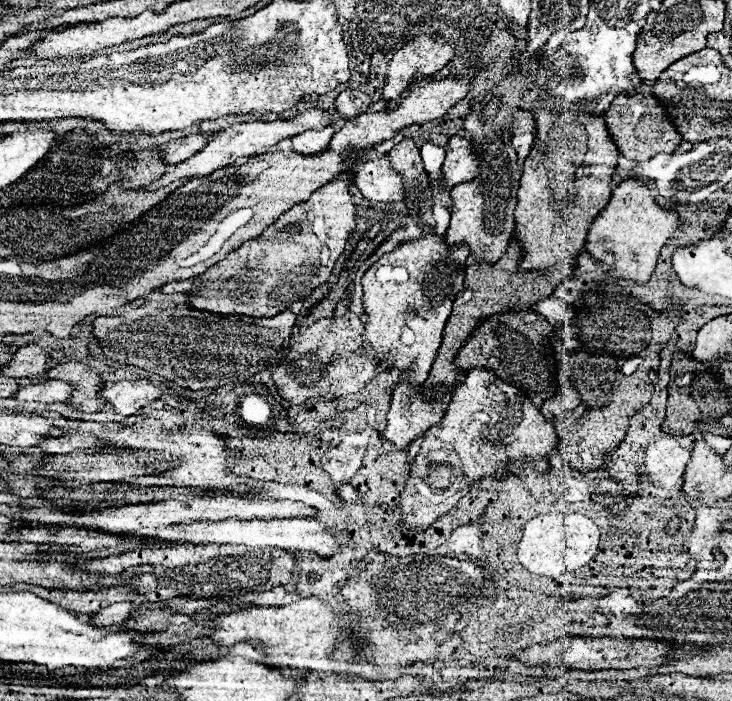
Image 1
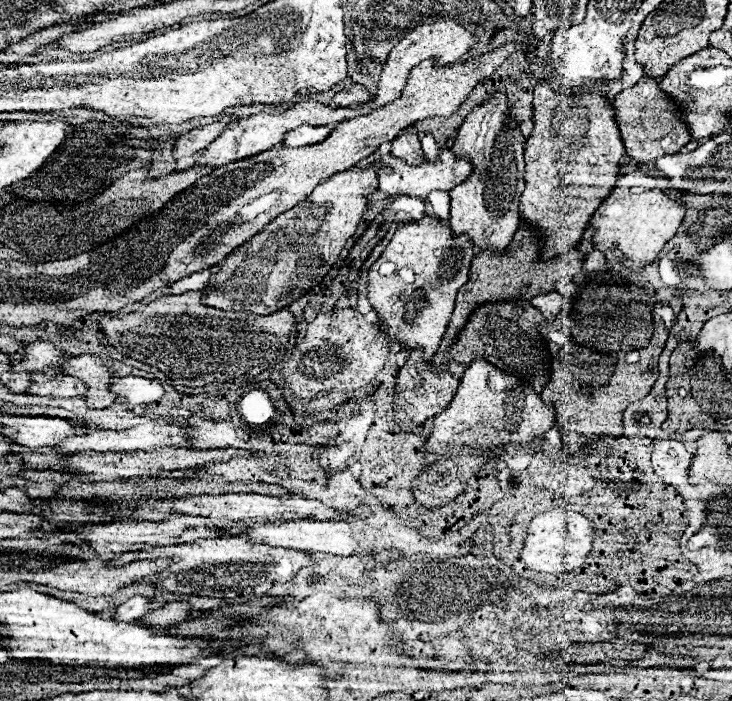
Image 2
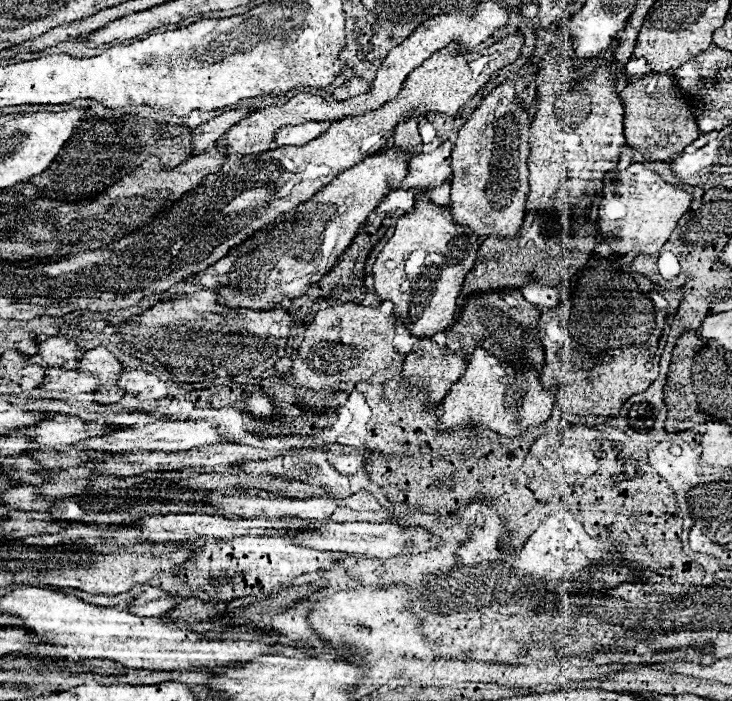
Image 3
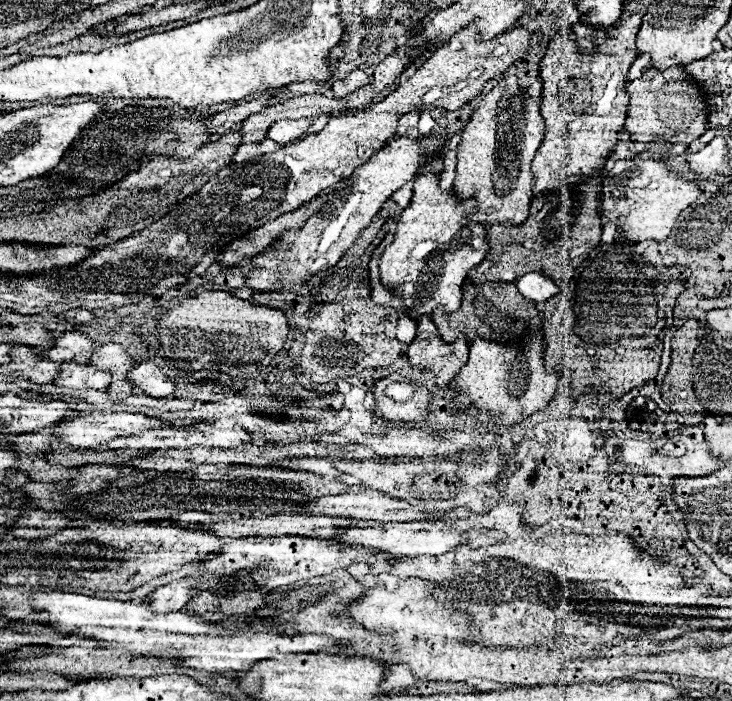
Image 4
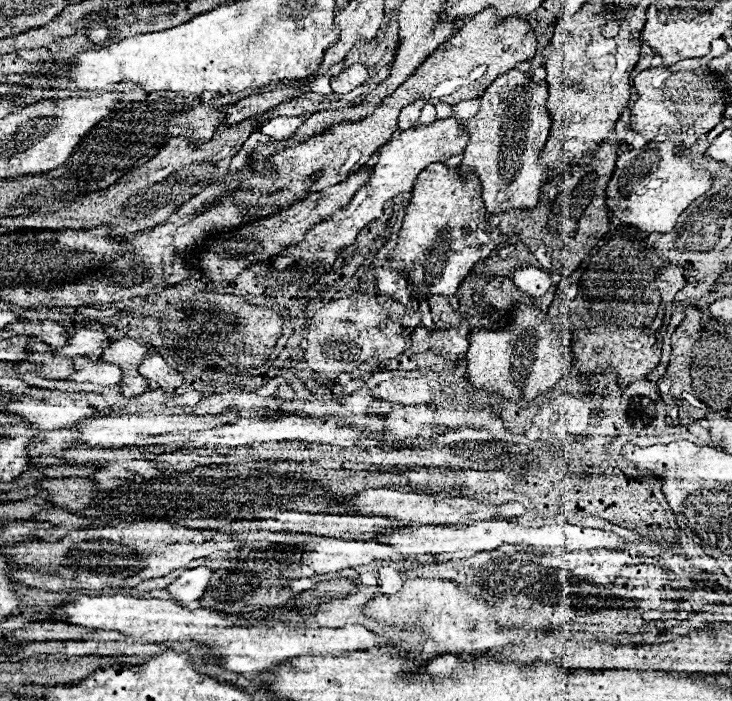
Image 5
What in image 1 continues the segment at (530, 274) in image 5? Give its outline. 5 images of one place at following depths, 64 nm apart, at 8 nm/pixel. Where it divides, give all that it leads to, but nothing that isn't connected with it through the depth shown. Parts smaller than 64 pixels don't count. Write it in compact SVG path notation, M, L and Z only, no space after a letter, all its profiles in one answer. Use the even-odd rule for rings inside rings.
M548 296L536 302L536 312L542 314L552 326L562 326L572 316L572 308L566 302L562 302L558 296Z

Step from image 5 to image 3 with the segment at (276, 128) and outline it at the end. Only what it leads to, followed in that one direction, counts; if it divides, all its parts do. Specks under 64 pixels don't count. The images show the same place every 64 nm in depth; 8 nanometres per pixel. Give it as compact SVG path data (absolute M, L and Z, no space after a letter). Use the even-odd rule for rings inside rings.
M304 122L298 126L282 126L276 130L274 142L278 146L302 146L326 132L330 122Z

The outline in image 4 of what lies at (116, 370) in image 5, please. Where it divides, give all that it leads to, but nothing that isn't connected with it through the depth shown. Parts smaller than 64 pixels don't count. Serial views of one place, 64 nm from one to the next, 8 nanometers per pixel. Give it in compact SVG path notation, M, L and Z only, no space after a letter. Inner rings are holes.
M68 362L62 366L62 374L54 380L58 386L66 388L96 388L106 390L112 384L112 374L106 370L98 370L90 364Z

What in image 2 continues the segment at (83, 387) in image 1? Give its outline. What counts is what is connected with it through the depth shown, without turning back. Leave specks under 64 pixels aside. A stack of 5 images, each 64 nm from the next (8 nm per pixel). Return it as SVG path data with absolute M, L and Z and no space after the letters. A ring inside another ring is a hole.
M84 354L64 362L62 374L76 376L88 384L88 392L84 394L88 408L108 408L117 398L109 389L112 370L98 354Z

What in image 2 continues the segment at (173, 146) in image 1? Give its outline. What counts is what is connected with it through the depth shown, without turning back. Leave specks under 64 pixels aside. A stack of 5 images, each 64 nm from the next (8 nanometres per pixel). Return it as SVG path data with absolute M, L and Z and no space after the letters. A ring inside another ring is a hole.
M224 116L218 122L212 122L208 126L202 128L194 128L186 134L182 134L176 140L176 152L174 158L184 158L184 156L196 156L198 152L202 152L210 142L214 142L214 138L218 138L218 134L222 134L222 130L232 122L234 116Z

